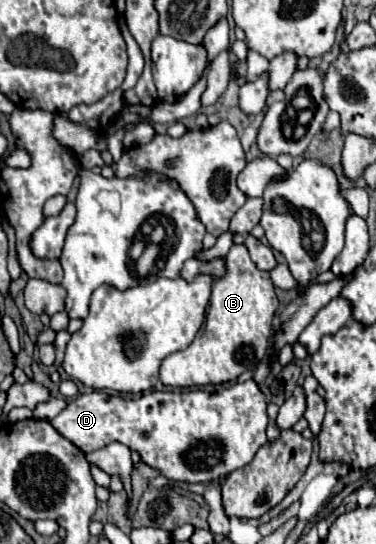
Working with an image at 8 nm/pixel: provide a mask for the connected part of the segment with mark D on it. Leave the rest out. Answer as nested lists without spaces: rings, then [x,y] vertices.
[[[250,379],[242,385],[232,385],[220,393],[206,391],[152,391],[144,393],[140,399],[122,399],[118,395],[110,395],[104,391],[92,391],[88,395],[80,395],[68,401],[68,407],[50,419],[50,425],[72,441],[80,451],[92,453],[96,449],[106,447],[112,441],[120,441],[130,447],[130,451],[138,451],[140,457],[154,469],[158,469],[164,477],[172,481],[186,483],[206,483],[214,479],[224,479],[234,469],[248,465],[254,453],[268,441],[266,439],[266,401],[260,387]]]

